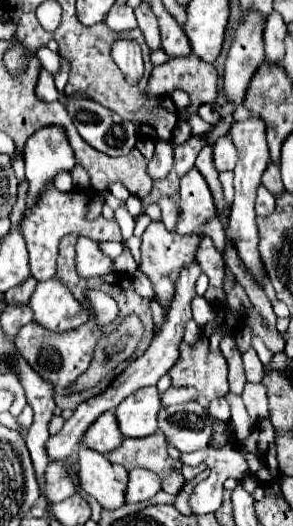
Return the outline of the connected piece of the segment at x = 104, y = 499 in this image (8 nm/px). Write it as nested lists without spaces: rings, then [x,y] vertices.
[[[80,446],[78,452],[80,486],[94,496],[102,508],[116,510],[124,504],[128,472],[120,464],[112,464],[104,454]]]

